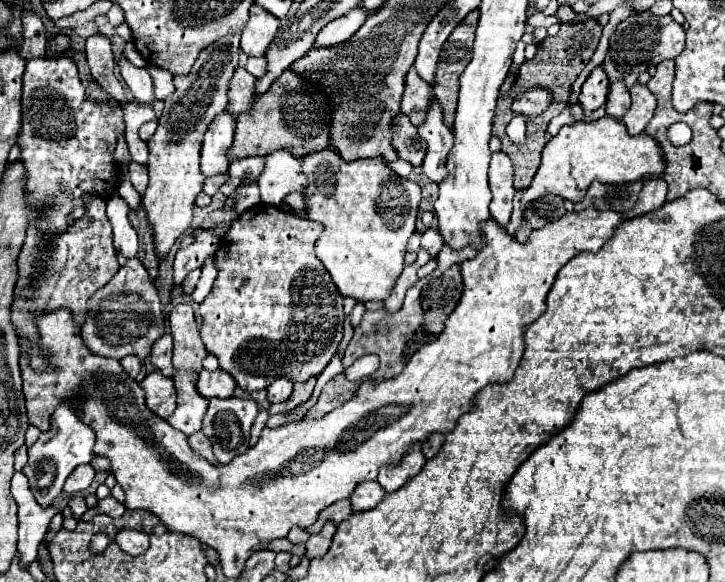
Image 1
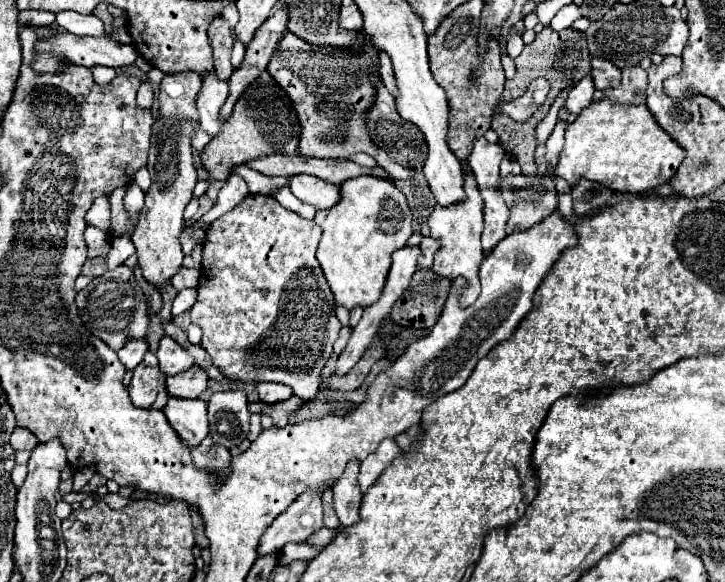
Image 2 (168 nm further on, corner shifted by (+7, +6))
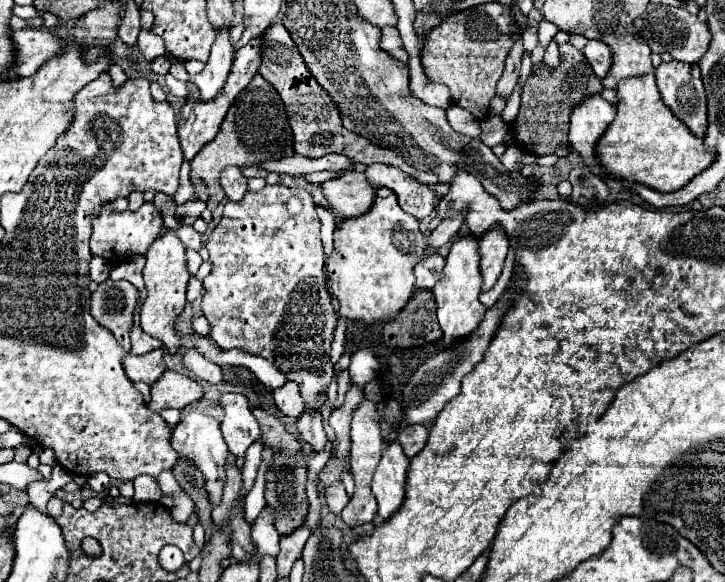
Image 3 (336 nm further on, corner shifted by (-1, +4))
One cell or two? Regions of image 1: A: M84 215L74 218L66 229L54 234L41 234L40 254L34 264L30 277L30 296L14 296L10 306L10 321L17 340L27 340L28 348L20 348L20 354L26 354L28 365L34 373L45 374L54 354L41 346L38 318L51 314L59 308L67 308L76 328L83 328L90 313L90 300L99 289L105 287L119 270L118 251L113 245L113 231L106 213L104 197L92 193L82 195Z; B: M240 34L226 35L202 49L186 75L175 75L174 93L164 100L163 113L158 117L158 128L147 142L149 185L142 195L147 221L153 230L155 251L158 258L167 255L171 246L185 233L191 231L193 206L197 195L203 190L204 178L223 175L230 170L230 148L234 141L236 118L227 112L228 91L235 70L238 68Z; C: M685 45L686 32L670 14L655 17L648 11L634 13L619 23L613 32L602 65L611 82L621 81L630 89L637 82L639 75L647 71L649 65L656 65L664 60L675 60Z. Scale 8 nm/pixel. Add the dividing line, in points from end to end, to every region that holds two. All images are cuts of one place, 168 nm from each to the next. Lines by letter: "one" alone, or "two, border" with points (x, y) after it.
A: one
B: two, border (226, 112), (218, 115), (204, 132), (199, 151), (199, 170), (204, 177)
C: one

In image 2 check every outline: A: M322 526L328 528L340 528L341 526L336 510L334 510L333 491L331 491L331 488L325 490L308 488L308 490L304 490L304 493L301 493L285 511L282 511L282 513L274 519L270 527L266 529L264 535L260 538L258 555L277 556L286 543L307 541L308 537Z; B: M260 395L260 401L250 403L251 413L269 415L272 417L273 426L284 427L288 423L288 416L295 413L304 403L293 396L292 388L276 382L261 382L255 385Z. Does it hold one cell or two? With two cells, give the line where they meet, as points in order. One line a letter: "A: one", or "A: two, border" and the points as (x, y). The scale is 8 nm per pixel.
A: two, border (323, 490), (321, 497), (323, 525)
B: two, border (292, 395), (285, 401), (259, 402)

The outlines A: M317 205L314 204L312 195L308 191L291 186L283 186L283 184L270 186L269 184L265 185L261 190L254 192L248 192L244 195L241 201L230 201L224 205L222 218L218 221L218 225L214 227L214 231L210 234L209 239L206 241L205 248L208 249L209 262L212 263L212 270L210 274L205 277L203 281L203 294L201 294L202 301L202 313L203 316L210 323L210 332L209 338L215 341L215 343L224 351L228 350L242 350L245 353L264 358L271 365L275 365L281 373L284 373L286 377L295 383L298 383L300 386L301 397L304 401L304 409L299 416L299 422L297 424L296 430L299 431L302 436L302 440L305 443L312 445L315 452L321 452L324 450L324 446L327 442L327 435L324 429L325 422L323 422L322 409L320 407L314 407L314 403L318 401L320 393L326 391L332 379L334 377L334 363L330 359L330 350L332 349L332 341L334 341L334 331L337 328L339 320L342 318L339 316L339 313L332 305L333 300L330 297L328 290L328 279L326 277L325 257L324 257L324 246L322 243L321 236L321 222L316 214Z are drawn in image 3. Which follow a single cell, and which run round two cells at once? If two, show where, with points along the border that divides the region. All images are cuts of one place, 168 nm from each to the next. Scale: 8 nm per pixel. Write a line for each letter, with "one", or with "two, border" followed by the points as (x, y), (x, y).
A: one

